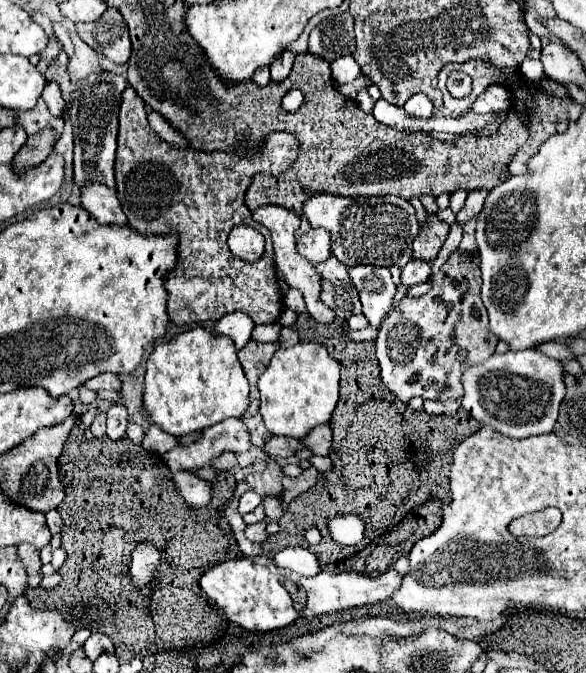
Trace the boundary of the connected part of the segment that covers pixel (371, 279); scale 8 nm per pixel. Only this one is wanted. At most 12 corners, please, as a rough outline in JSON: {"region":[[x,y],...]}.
{"region":[[356,265],[348,273],[364,317],[378,329],[396,285],[386,267]]}

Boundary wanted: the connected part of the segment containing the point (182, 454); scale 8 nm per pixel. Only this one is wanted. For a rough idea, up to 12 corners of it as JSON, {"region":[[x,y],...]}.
{"region":[[224,419],[200,441],[164,455],[172,471],[204,469],[226,451],[246,453],[242,419]]}

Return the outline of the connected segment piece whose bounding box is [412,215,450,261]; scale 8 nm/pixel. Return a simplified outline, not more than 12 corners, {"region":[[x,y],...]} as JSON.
{"region":[[436,215],[414,239],[412,257],[434,261],[448,225]]}

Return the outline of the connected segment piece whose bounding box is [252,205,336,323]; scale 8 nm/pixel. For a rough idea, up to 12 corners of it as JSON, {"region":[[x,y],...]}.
{"region":[[264,205],[252,217],[270,229],[276,267],[304,295],[318,323],[336,317],[322,301],[320,277],[296,253],[300,215]]}

